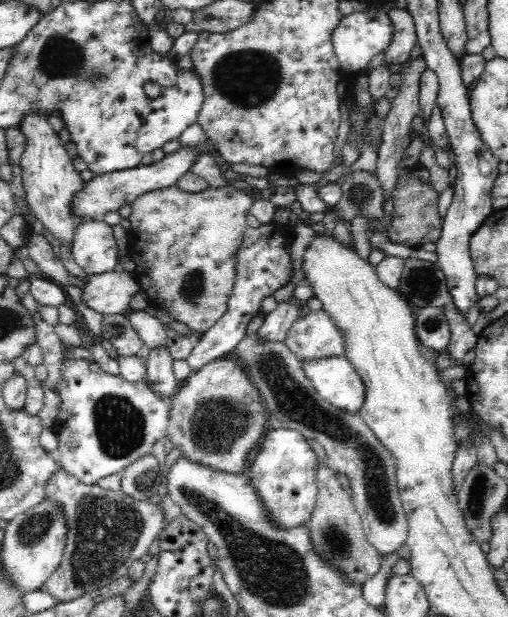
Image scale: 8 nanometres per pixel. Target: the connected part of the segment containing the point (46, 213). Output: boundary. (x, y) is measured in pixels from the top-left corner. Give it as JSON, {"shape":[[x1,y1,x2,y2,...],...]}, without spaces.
{"shape":[[23,112,16,128,25,136,25,148,20,158,22,167,22,183,35,218,43,224,56,239,63,244,72,244,73,230,81,223,79,217,73,215,69,202,71,196,83,188,80,172,73,167,72,159,65,151,65,144,59,141,58,132,53,129,46,112]]}

